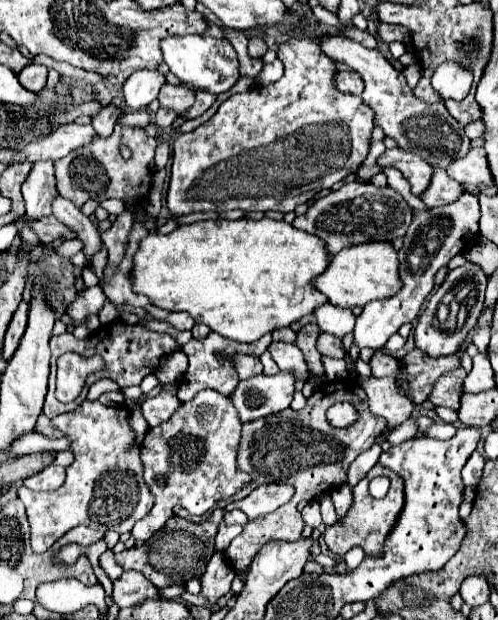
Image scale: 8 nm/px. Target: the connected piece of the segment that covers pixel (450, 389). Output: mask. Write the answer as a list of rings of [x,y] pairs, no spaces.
[[[457,367],[453,371],[443,373],[437,383],[433,385],[433,391],[429,393],[429,401],[433,405],[443,405],[449,407],[453,411],[459,409],[459,399],[461,399],[461,389],[463,389],[463,381],[467,377],[467,371]]]

